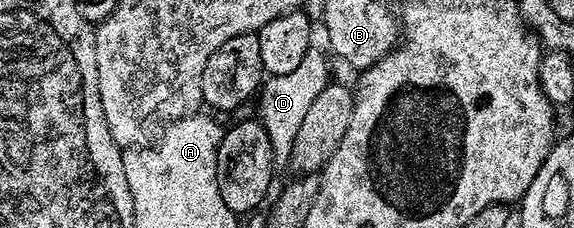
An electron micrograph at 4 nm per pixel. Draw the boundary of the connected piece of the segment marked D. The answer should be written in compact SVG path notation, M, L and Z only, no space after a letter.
M319 48L305 52L301 65L294 72L285 72L285 76L270 75L257 91L257 103L259 102L257 121L265 128L265 132L269 136L271 161L276 171L283 169L286 171L290 167L297 131L301 129L301 123L304 122L305 115L309 113L309 107L313 105L313 100L317 100L318 94L321 93L321 88L329 85L329 77L327 78L328 55L324 54L319 51Z

